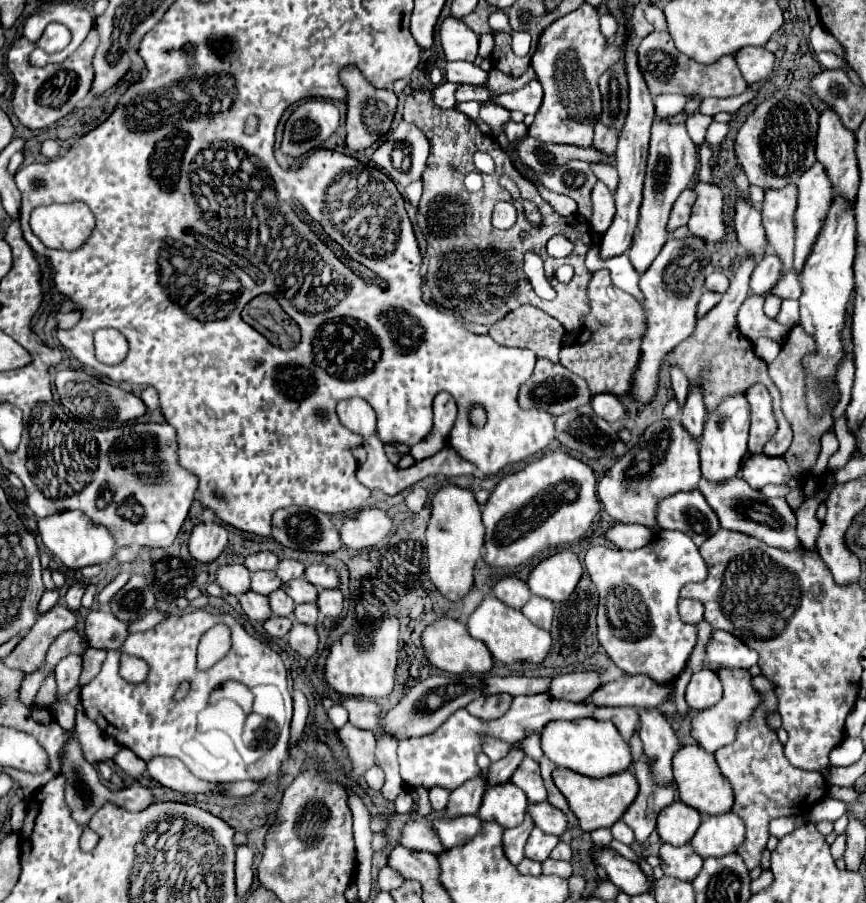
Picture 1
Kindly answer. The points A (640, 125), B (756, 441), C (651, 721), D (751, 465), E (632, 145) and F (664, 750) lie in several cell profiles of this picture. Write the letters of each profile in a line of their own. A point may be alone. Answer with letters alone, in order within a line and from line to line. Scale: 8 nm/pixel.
A E
B
C F
D

